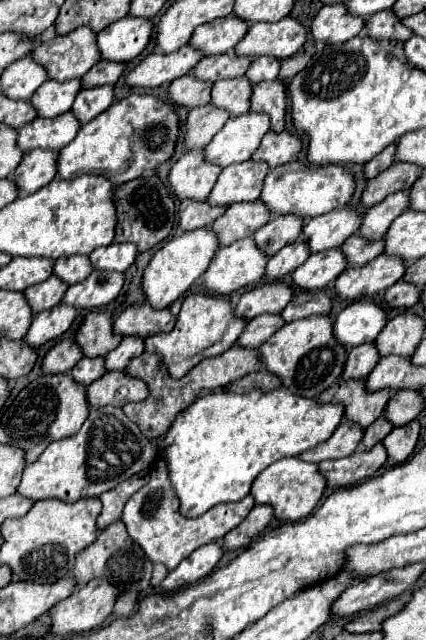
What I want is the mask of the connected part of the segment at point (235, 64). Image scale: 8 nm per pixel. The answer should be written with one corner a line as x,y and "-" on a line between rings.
233,53
225,55
215,55
215,57
203,57
193,69
191,77
197,77
201,81
217,81
219,79
231,79
231,77
241,77
245,75
247,67
251,65
251,57
237,57

